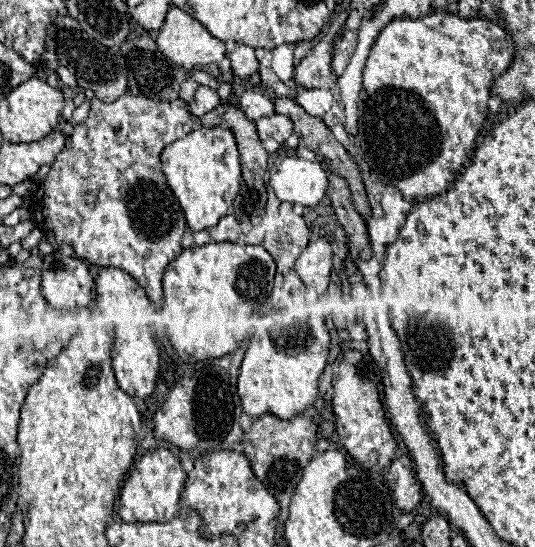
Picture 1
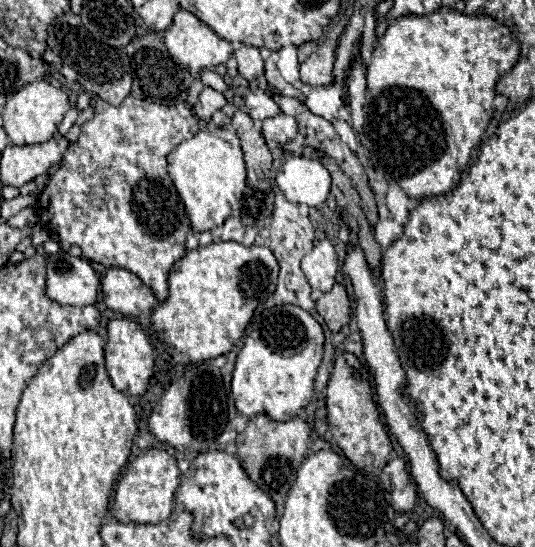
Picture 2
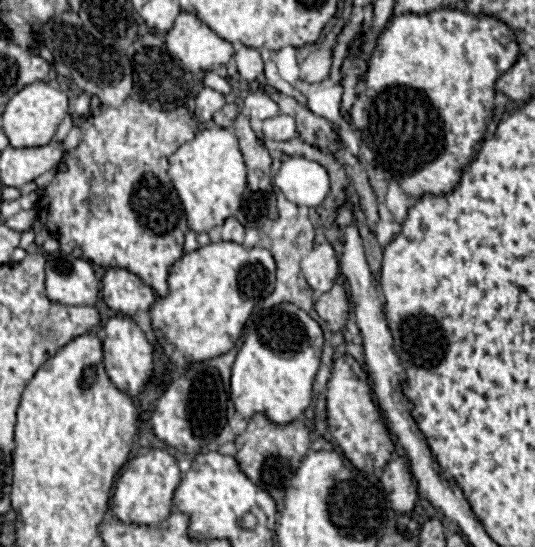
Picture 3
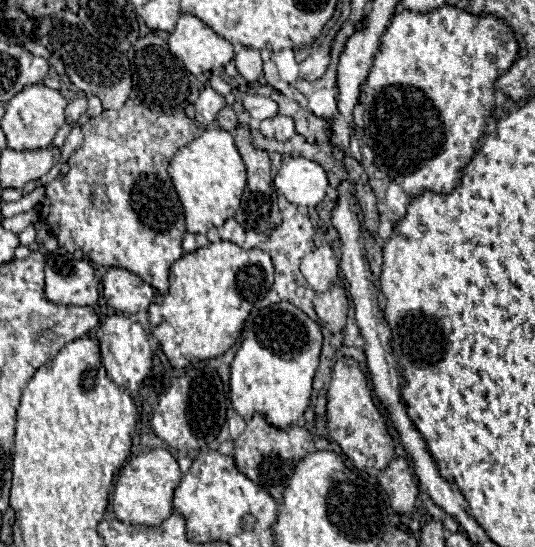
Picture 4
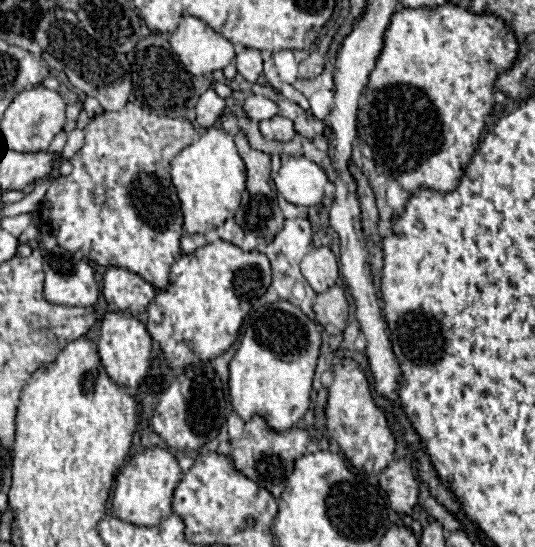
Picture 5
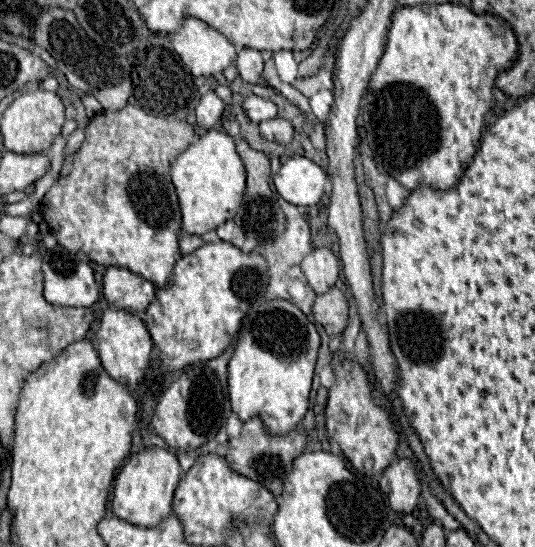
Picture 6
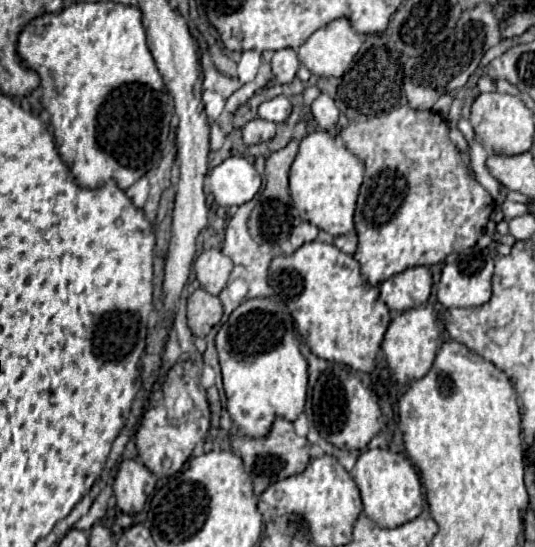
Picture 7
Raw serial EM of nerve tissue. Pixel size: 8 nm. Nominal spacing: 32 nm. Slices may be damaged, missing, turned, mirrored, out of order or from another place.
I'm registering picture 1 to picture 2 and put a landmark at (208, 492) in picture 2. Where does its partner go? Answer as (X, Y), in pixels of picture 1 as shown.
(213, 492)

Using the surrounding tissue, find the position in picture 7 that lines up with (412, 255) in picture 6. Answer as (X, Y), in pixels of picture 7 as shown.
(122, 255)

